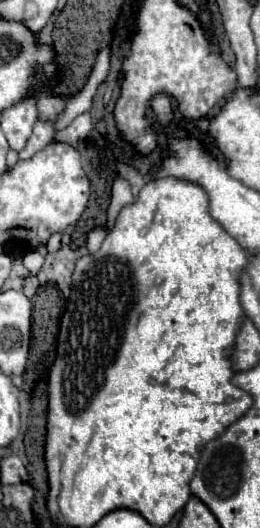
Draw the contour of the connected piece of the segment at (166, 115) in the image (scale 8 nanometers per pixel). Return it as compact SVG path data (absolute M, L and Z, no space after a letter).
M156 95L156 97L152 99L152 109L154 109L158 121L164 123L164 125L168 125L168 123L172 121L172 117L174 117L174 113L172 113L172 103L170 103L168 95Z

